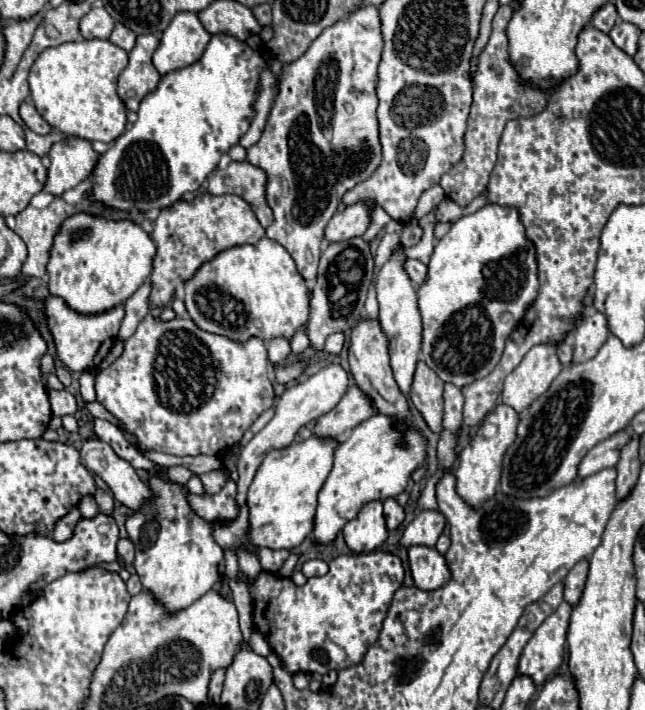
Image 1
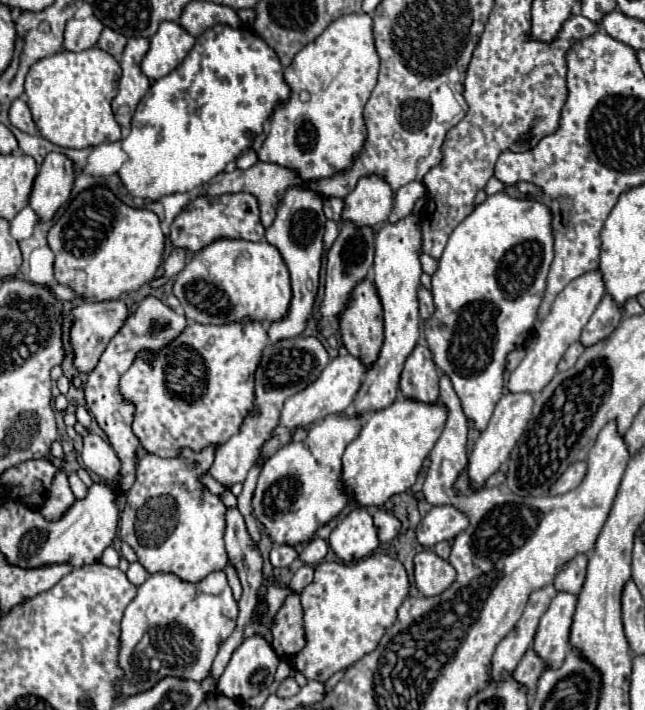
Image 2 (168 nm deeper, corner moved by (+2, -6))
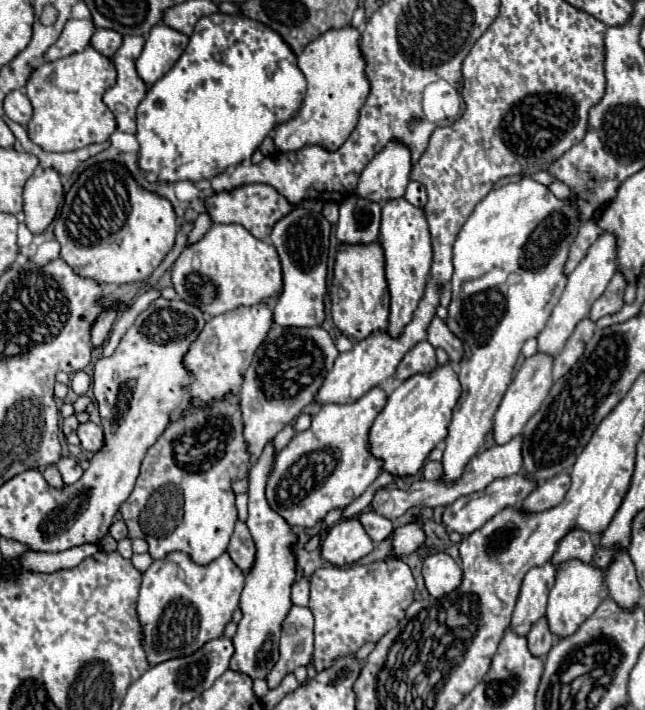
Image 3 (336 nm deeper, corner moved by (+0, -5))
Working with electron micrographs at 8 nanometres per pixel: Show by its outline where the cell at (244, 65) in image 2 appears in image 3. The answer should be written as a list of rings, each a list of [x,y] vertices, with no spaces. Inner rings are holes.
[[[214,13],[202,17],[190,37],[188,47],[176,65],[158,79],[138,105],[136,139],[140,143],[138,167],[144,173],[156,173],[160,181],[192,181],[212,179],[232,165],[250,159],[270,129],[276,125],[276,111],[280,121],[288,121],[300,109],[306,93],[306,79],[296,65],[296,55],[284,39],[270,27],[256,23],[244,15]]]

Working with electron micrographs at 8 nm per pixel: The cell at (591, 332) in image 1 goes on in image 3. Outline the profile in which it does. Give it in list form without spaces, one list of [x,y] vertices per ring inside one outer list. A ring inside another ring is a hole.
[[[616,271],[616,275],[612,277],[610,285],[606,287],[604,295],[592,305],[592,311],[590,311],[590,319],[596,323],[596,319],[602,319],[606,315],[614,315],[616,311],[620,311],[624,307],[624,287],[626,287],[626,281],[622,277],[620,271]]]

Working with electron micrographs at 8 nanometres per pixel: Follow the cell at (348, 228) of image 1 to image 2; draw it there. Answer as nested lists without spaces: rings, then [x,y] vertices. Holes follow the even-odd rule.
[[[362,176],[356,188],[344,198],[344,212],[340,222],[354,222],[354,224],[370,224],[376,226],[378,222],[386,222],[392,212],[392,198],[394,192],[390,184],[378,176]]]

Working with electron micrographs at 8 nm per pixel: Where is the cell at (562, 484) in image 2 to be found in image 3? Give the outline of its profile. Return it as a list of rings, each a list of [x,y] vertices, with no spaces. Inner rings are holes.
[[[564,473],[564,475],[558,475],[554,479],[548,479],[544,483],[540,483],[522,503],[522,509],[526,511],[544,511],[544,509],[550,509],[554,505],[558,505],[566,491],[570,487],[570,475]]]

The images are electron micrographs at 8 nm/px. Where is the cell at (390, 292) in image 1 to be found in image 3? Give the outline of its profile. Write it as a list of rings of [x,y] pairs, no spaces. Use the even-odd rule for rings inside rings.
[[[406,199],[386,201],[382,207],[382,223],[380,223],[380,243],[386,259],[386,281],[390,291],[390,325],[388,335],[396,339],[396,335],[404,333],[404,327],[412,321],[412,315],[424,297],[424,287],[428,283],[428,271],[432,261],[430,233],[424,211],[414,207]]]

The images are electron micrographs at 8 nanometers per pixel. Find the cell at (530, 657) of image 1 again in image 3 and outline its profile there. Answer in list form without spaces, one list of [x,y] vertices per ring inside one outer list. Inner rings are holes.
[[[582,561],[562,563],[556,571],[556,583],[550,589],[548,597],[548,609],[546,609],[548,629],[558,639],[574,635],[576,627],[580,627],[580,623],[584,623],[584,619],[588,619],[588,615],[596,611],[596,607],[606,599],[606,595],[608,589],[604,585],[604,575],[594,565],[586,565]]]

